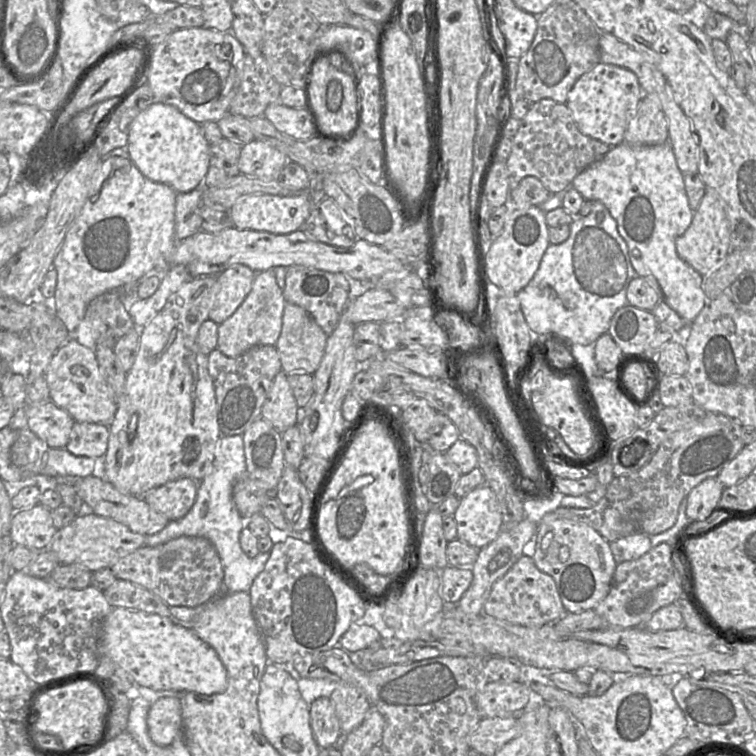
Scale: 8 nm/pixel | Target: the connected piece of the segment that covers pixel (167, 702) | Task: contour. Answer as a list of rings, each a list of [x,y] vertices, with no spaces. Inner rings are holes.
[[[167,696],[154,702],[147,716],[148,733],[158,746],[169,746],[178,735],[183,735],[180,697]]]

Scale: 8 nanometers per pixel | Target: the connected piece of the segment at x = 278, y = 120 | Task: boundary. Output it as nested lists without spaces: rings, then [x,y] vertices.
[[[278,101],[270,104],[263,116],[279,132],[296,140],[314,137],[309,113],[304,108],[290,108]]]

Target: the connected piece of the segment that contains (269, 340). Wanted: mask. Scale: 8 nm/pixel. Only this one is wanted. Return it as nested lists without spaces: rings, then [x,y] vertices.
[[[273,269],[256,273],[250,293],[239,308],[219,324],[217,348],[227,357],[236,358],[258,345],[275,346],[282,331],[286,301]]]

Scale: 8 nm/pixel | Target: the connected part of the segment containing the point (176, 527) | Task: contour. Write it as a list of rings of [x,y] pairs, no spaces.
[[[222,435],[217,441],[212,468],[209,473],[198,482],[196,500],[189,512],[182,518],[171,520],[159,532],[146,535],[145,545],[157,546],[181,536],[197,536],[207,538],[215,547],[223,566],[223,593],[249,592],[255,578],[262,572],[270,557],[270,552],[260,552],[256,557],[248,557],[241,548],[240,534],[246,526],[246,520],[240,515],[233,501],[233,486],[247,475],[246,458],[244,452],[243,435]]]

